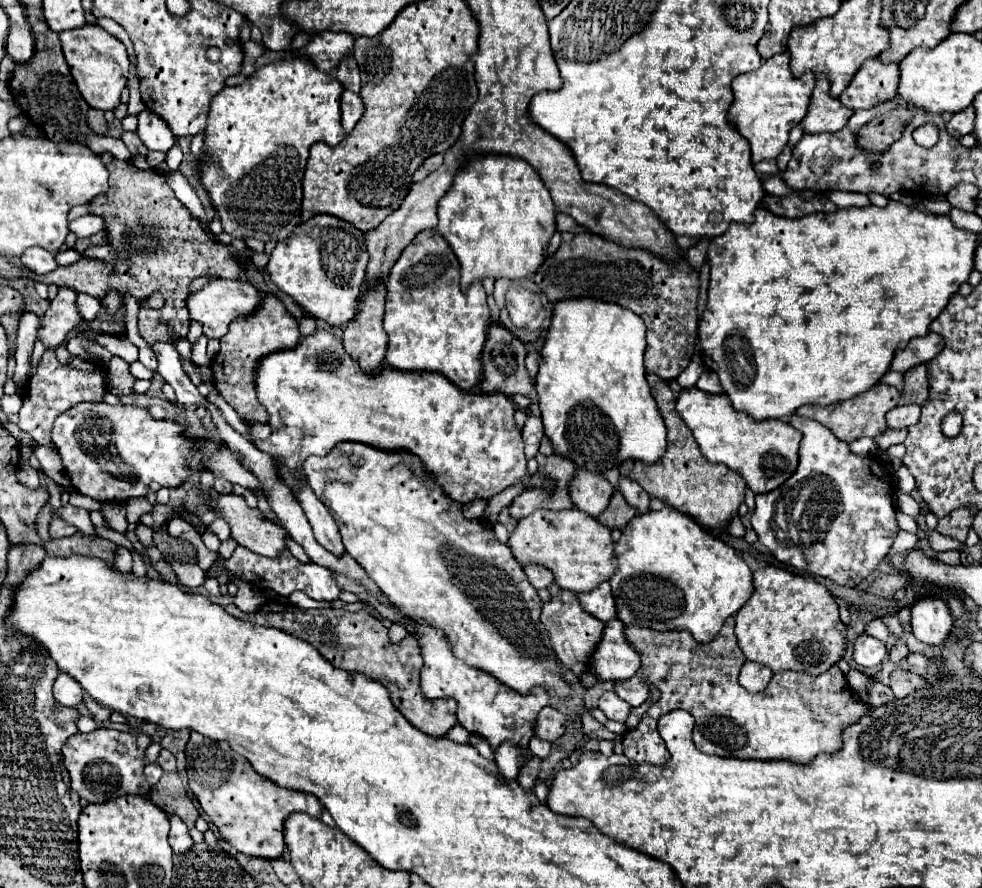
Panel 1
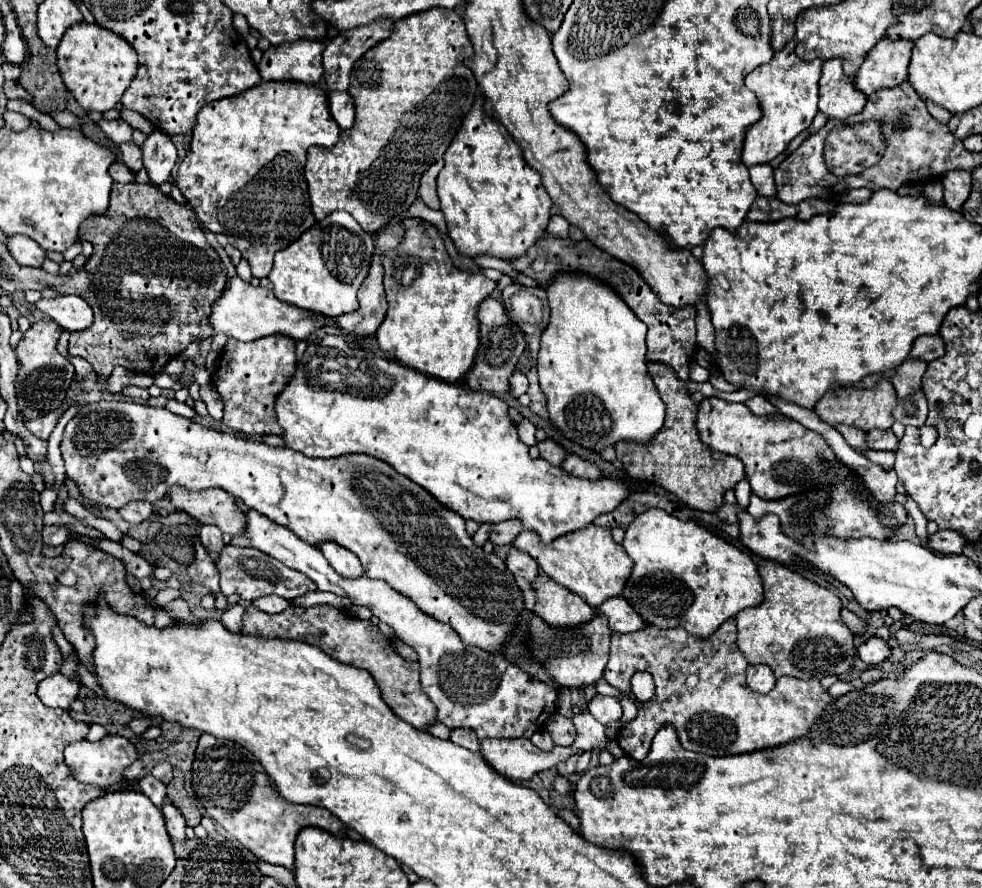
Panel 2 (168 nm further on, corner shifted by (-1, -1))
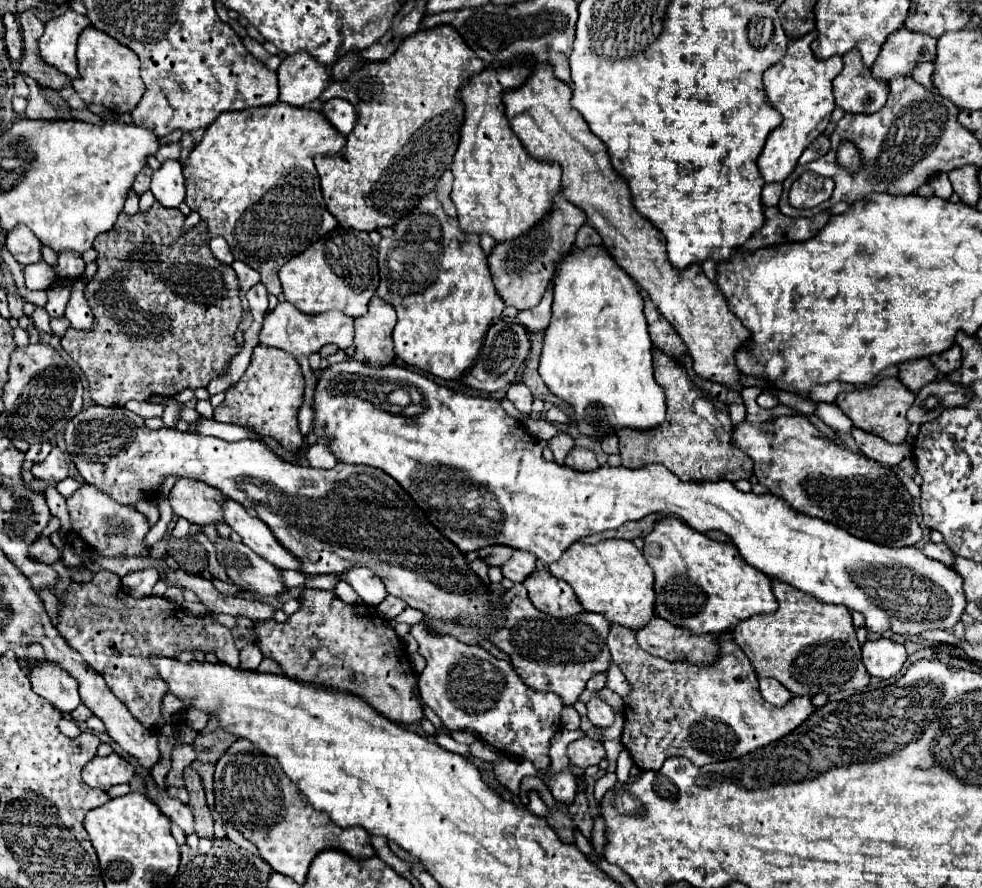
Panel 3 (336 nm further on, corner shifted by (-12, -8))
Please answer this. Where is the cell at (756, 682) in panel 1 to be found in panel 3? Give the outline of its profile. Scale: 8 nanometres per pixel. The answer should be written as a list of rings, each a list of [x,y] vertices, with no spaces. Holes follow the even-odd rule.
[[[760,678],[760,694],[774,706],[784,706],[792,698],[792,694],[776,678]]]

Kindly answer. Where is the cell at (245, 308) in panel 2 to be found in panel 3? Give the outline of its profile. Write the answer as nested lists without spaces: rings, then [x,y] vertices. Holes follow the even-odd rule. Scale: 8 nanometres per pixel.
[[[278,302],[278,306],[264,314],[262,330],[260,330],[260,344],[264,346],[276,346],[292,356],[310,356],[318,352],[324,344],[336,344],[340,350],[346,350],[352,346],[352,332],[354,322],[350,316],[344,316],[342,312],[324,312],[324,314],[308,315],[300,312],[288,302]]]

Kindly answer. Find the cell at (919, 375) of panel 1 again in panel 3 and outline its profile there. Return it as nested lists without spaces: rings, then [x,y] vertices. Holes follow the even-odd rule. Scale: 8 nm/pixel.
[[[920,358],[920,360],[912,360],[912,362],[904,362],[900,364],[900,380],[902,384],[918,394],[922,386],[930,384],[932,380],[936,380],[940,376],[940,372],[934,368],[934,364],[928,358]]]

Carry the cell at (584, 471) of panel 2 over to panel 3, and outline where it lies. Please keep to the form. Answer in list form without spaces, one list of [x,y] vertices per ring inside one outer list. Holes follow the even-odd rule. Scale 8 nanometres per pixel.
[[[574,448],[566,462],[564,462],[568,468],[572,470],[578,470],[578,472],[594,472],[600,464],[596,462],[596,456],[590,452],[590,450],[584,450],[584,448]]]

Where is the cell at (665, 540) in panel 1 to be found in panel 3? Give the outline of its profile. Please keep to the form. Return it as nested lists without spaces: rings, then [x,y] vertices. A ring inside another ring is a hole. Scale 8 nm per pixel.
[[[664,516],[644,538],[644,558],[654,570],[654,612],[692,634],[720,634],[754,614],[774,614],[778,600],[764,572],[750,566],[734,544],[716,542],[680,518]]]

